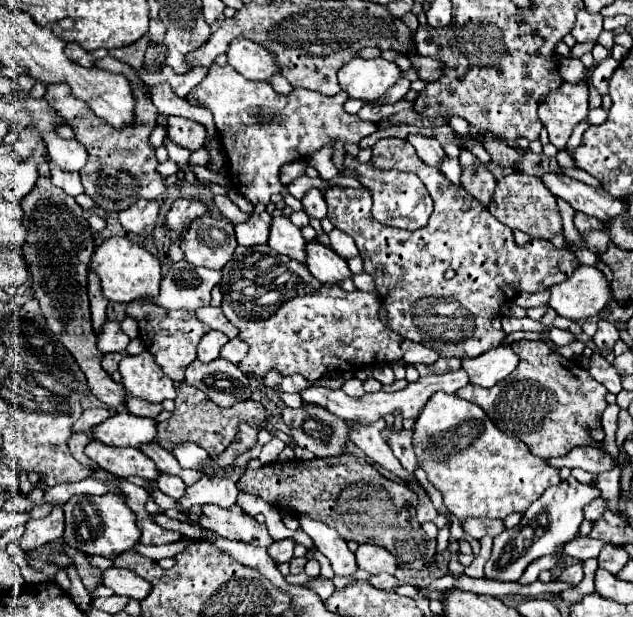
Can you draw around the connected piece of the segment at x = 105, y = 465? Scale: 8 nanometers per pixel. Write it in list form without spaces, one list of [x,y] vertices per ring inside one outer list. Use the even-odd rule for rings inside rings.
[[[91,441],[83,451],[91,461],[95,461],[103,471],[115,475],[115,477],[143,477],[149,481],[155,481],[157,467],[155,463],[143,455],[139,449],[115,449],[109,445],[103,445],[99,441]]]

